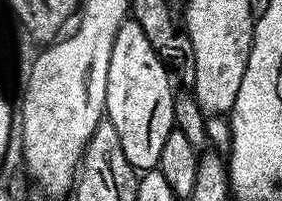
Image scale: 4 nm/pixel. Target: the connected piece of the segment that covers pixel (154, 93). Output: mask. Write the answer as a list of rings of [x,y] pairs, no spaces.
[[[133,20],[122,22],[108,64],[105,117],[120,135],[124,156],[128,156],[128,164],[132,164],[135,171],[145,172],[157,167],[164,140],[168,140],[168,132],[175,129],[173,100],[176,90],[170,87],[170,78],[172,82],[171,71],[161,54],[152,48],[148,36],[144,36],[144,28]]]

